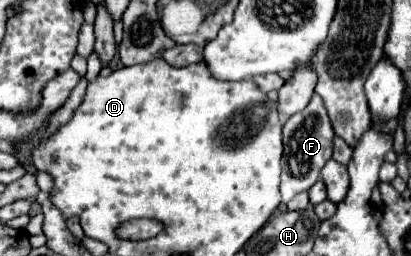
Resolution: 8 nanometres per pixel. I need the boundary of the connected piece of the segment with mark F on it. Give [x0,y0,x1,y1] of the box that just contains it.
[282,94,334,204]

